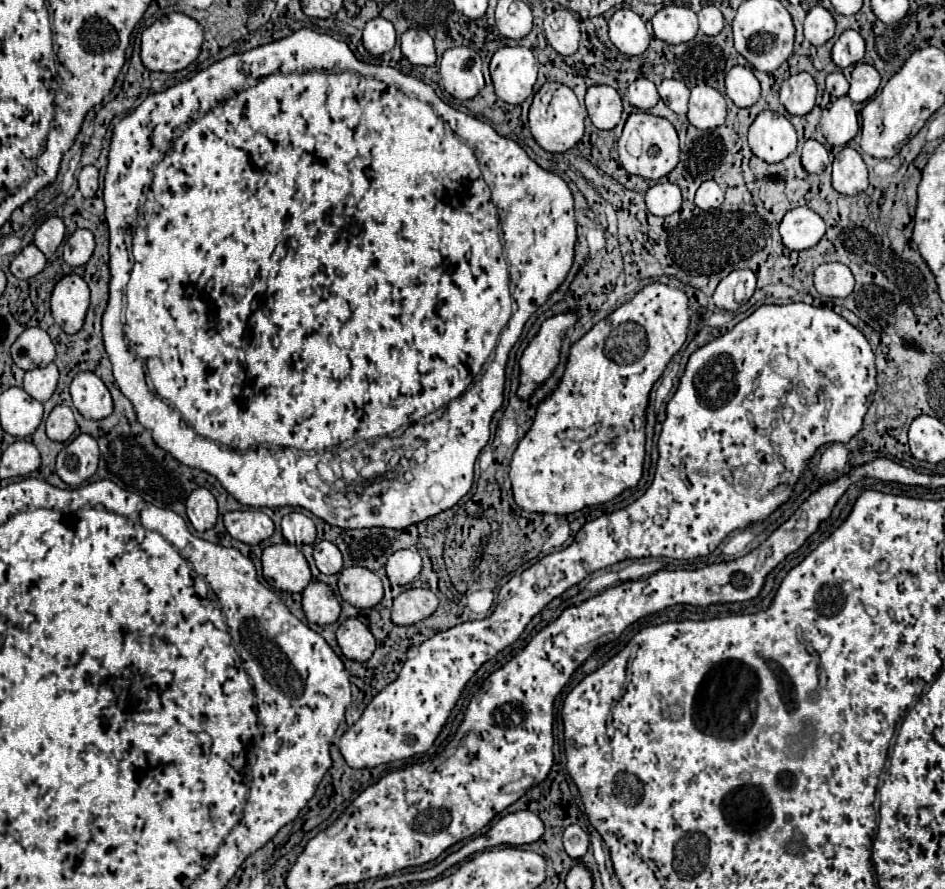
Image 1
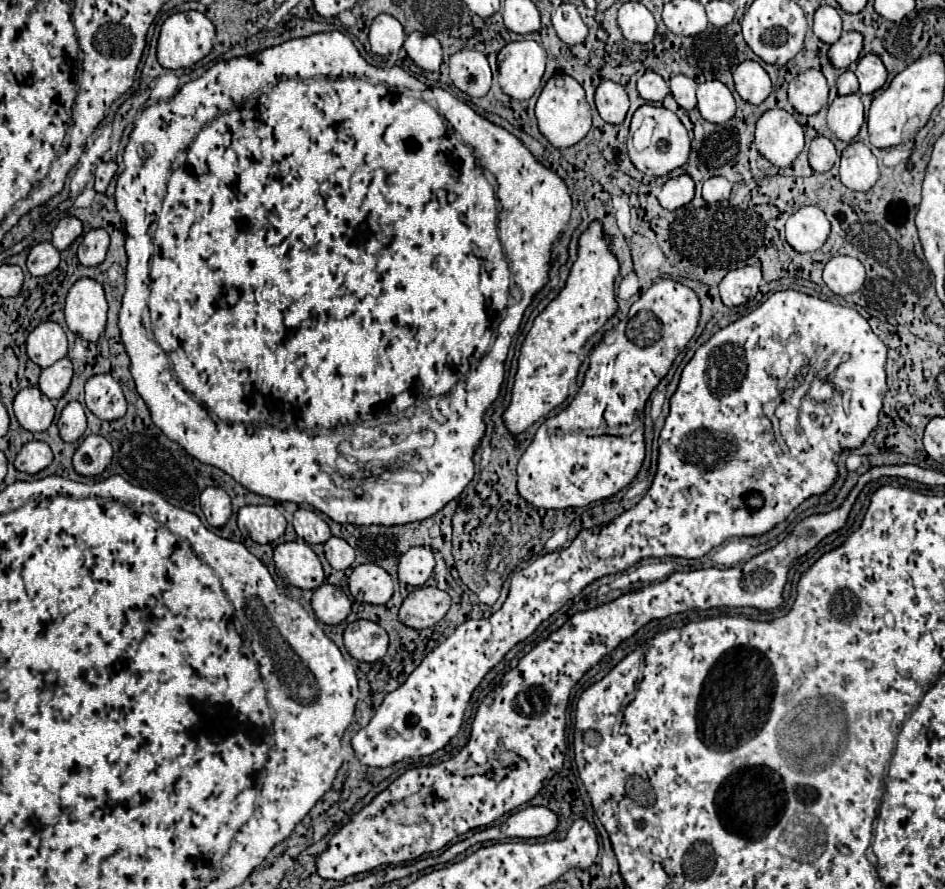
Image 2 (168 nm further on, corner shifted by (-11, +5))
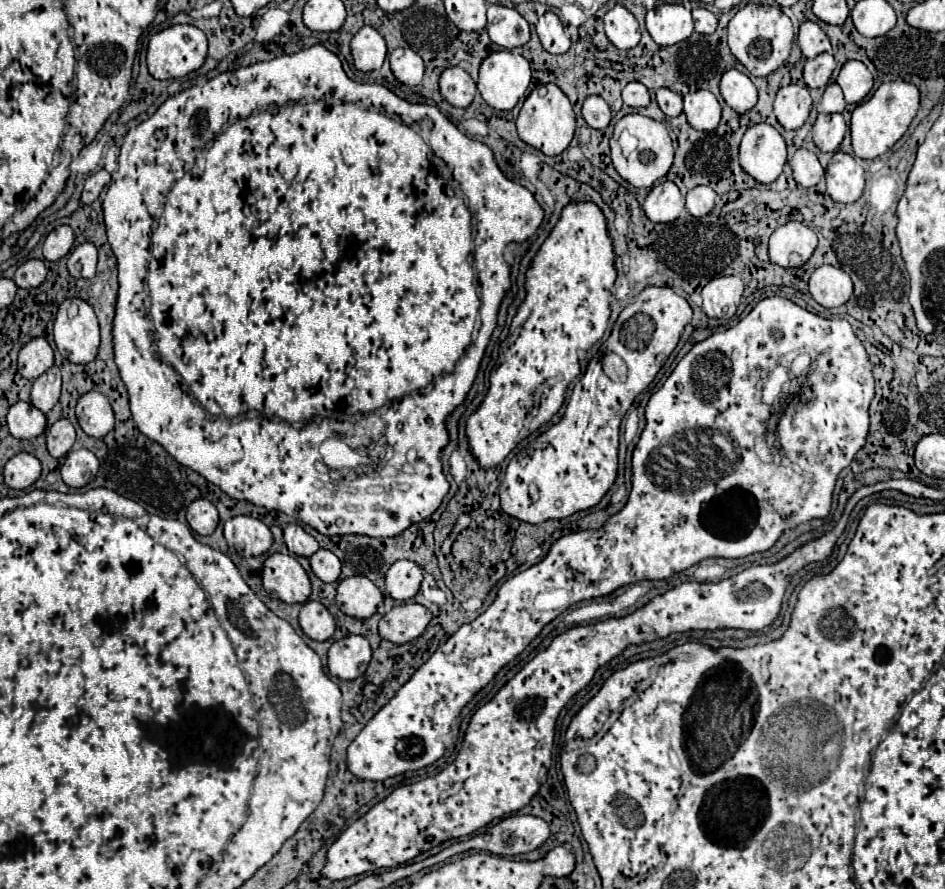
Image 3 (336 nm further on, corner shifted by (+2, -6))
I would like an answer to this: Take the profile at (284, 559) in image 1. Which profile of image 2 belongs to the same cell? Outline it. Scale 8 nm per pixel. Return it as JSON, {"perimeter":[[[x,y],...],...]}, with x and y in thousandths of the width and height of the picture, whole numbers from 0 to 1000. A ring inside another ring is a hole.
{"perimeter":[[[297,610],[291,614],[289,630],[295,650],[306,659],[333,664],[344,652],[335,623],[323,610]]]}

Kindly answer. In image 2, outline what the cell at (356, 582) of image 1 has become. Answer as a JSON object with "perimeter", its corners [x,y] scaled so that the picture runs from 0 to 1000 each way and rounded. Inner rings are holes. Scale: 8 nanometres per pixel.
{"perimeter":[[[384,634],[374,639],[369,648],[369,666],[380,677],[407,679],[416,670],[416,652],[399,634]]]}

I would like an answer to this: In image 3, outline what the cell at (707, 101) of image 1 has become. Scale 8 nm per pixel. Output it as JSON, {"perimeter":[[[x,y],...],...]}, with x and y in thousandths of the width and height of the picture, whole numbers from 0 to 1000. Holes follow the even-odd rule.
{"perimeter":[[[737,102],[724,109],[726,132],[734,145],[753,147],[762,138],[762,116],[751,102]]]}

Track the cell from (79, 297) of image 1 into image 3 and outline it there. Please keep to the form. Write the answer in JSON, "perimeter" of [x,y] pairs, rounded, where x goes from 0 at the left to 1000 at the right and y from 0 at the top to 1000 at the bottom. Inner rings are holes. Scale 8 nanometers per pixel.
{"perimeter":[[[83,334],[63,341],[57,359],[57,386],[76,408],[95,408],[102,402],[106,372],[95,341]]]}

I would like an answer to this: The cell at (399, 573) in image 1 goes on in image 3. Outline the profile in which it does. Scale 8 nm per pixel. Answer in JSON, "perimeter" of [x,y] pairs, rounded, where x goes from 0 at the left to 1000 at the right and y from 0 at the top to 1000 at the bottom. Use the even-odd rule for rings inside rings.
{"perimeter":[[[419,631],[408,645],[408,665],[419,676],[436,674],[447,656],[447,638],[438,631]]]}

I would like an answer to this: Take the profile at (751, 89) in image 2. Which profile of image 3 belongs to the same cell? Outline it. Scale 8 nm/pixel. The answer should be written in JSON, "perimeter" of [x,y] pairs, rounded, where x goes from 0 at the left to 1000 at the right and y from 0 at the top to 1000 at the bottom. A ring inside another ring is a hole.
{"perimeter":[[[772,78],[764,84],[762,91],[762,107],[766,109],[768,118],[779,127],[794,125],[802,114],[802,102],[794,87],[781,78]]]}

